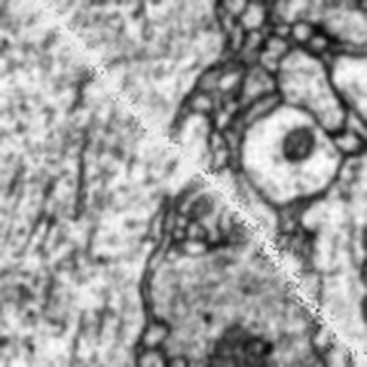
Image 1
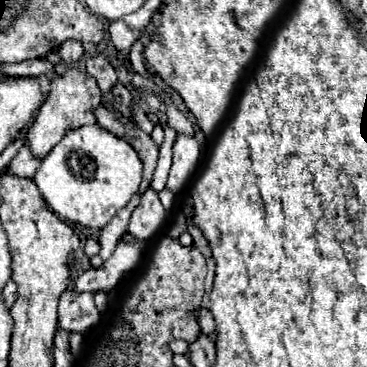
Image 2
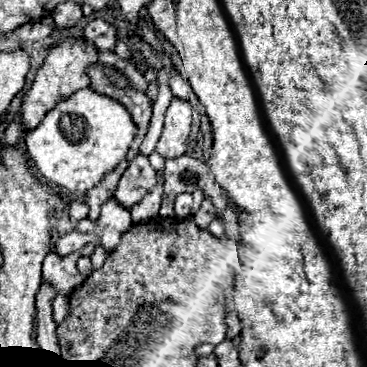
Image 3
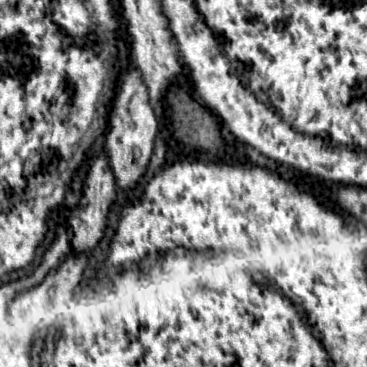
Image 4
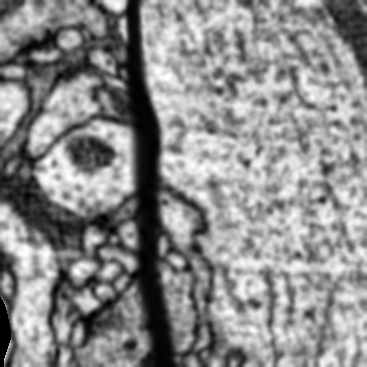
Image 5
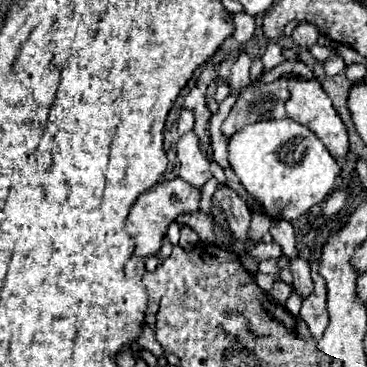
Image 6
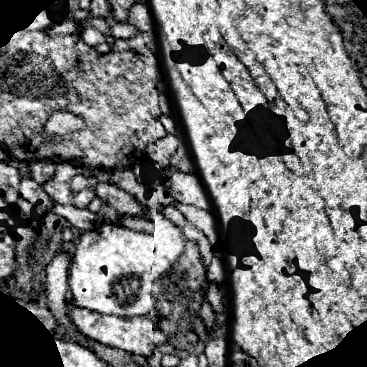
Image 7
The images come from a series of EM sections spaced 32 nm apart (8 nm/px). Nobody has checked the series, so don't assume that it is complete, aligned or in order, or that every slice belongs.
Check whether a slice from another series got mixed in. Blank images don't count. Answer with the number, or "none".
4

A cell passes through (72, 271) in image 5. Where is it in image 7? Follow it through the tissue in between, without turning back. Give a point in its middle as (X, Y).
(31, 190)

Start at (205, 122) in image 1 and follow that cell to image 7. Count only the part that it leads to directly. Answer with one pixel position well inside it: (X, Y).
(189, 189)

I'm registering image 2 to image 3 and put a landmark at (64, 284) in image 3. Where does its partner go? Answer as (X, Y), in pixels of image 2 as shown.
(81, 323)

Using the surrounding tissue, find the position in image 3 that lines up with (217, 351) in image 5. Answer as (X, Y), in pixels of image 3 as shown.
(246, 339)

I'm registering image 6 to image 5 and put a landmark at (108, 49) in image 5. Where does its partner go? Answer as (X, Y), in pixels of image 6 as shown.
(266, 47)

